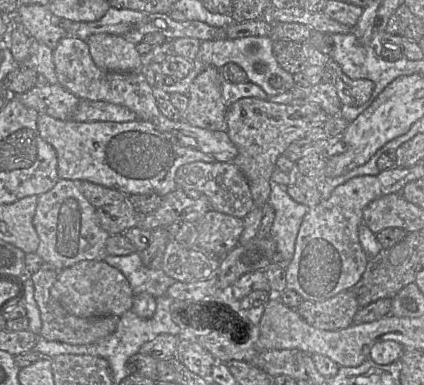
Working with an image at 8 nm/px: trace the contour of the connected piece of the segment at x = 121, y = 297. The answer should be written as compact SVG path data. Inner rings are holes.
M83 260L60 270L50 293L70 314L77 317L120 317L131 309L134 296L124 275L103 260Z

